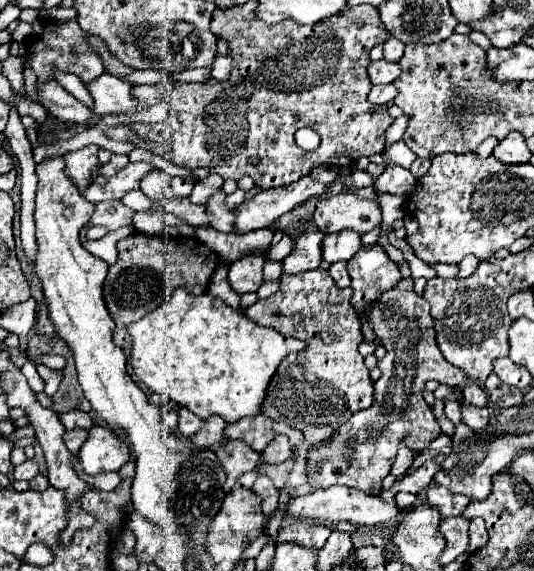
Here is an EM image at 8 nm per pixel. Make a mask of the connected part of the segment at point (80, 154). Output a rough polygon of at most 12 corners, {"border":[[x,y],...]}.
{"border":[[89,144],[65,152],[65,174],[81,192],[99,170],[97,150]]}

